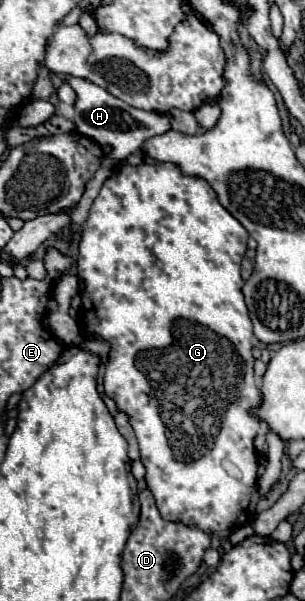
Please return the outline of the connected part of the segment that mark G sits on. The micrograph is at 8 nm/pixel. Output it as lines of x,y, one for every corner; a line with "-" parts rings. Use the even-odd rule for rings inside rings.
142,154
130,156
122,168
110,176
100,194
96,196
90,216
82,228
82,238
78,244
78,278
84,282
82,286
82,330
84,334
92,334
100,340
106,340
110,344
110,354
104,370
104,392
108,398
112,398
118,406
120,412
128,414
128,422
132,424
138,444
140,444
140,460
146,468
146,484
148,490
152,492
156,506
162,514
164,520
170,522
184,522
184,524
194,524
206,532
218,532
218,530
228,530
236,526
244,526
252,520
252,510
250,510
250,498
254,498
254,512
258,504
258,454
254,448
254,438
262,426
260,418
254,414
254,410
260,406
262,394
256,386
254,378
254,356
252,356
252,322
248,318
248,310
244,304
242,296
242,286
244,280
240,276
240,262
246,254
246,240
248,232
246,228
224,208
220,206
214,190
210,184
202,178
192,178
184,176
178,166
168,164
168,162
154,162
148,160
-
154,330
170,330
174,342
170,346
156,348
154,346

